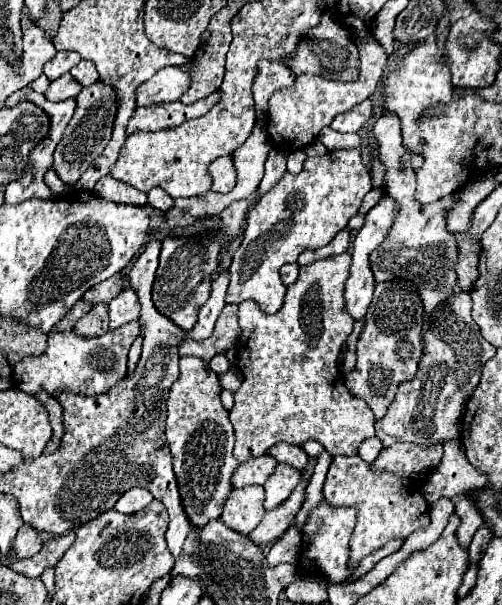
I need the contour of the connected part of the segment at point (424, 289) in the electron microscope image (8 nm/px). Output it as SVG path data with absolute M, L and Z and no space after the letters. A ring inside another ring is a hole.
M382 113L372 127L372 133L378 143L378 153L386 165L386 179L384 191L392 195L400 207L400 213L386 237L386 241L370 255L372 273L376 281L390 281L390 279L408 279L416 283L416 289L422 297L426 315L432 315L436 309L448 303L448 297L454 295L456 287L456 261L460 257L460 247L456 241L456 233L448 231L446 219L456 201L460 201L462 187L442 197L440 201L420 205L414 197L416 193L416 173L410 165L410 157L402 147L402 133L399 131L400 119L392 113ZM406 163L406 171L398 171L400 165Z

